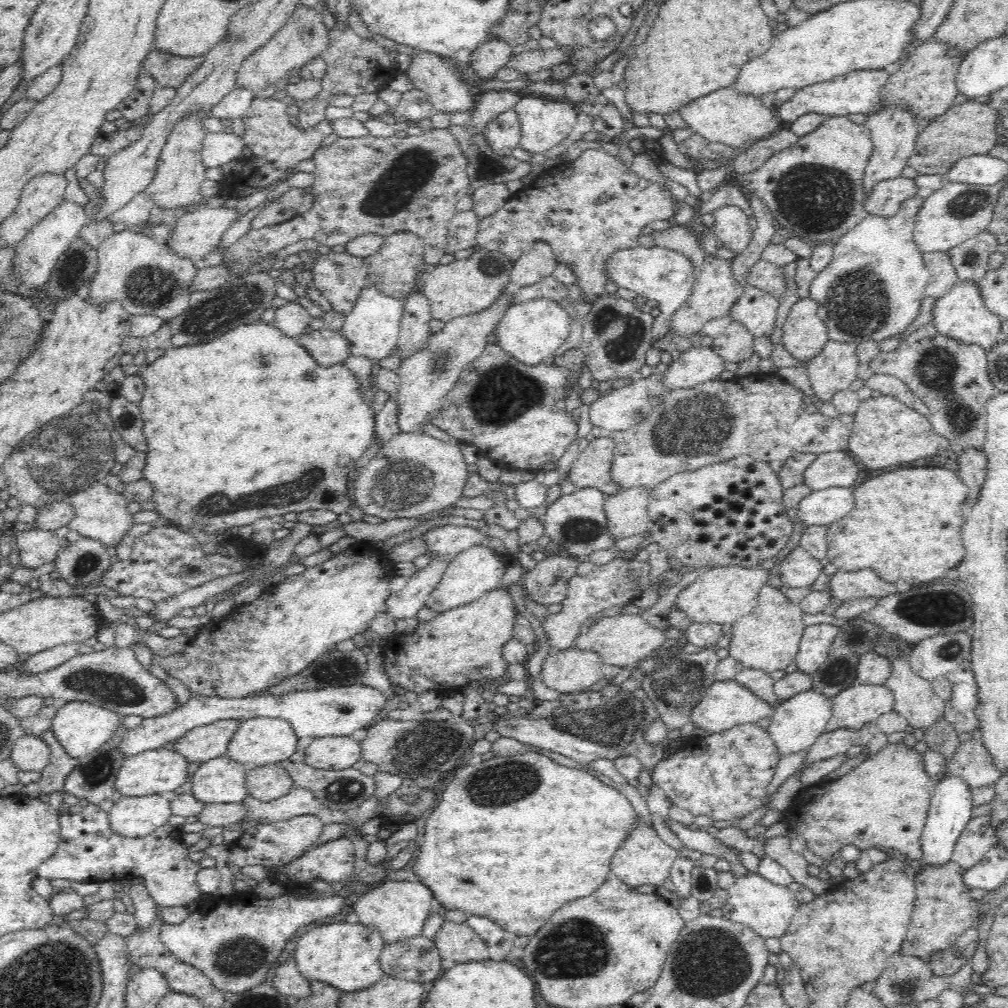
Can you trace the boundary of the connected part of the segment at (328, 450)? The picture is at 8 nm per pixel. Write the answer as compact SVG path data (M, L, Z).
M260 320L254 323L240 323L236 329L226 332L224 336L220 336L212 342L206 342L206 344L166 349L162 356L150 363L139 375L145 382L145 391L138 405L143 418L143 433L148 448L143 474L154 487L152 500L155 502L156 510L160 517L166 518L172 525L176 525L186 532L189 532L188 528L196 527L206 534L217 533L222 539L233 534L239 526L254 524L261 518L283 516L288 512L299 513L318 509L328 509L336 514L347 512L351 503L346 488L348 473L351 470L351 465L372 444L377 415L372 409L372 403L368 405L362 396L358 377L344 363L327 367L318 365L318 362L310 356L304 346L301 346L297 338L287 336L274 324L266 324Z

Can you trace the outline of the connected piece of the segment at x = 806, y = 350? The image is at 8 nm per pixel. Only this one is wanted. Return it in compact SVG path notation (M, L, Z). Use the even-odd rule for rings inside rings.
M810 297L799 299L792 305L784 322L781 344L800 361L818 356L829 341L827 327L817 308L817 301Z

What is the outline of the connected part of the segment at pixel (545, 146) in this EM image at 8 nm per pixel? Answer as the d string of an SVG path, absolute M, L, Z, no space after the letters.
M534 95L523 96L514 109L520 119L521 141L519 146L530 154L543 154L568 138L578 118L578 110L568 100L557 101Z

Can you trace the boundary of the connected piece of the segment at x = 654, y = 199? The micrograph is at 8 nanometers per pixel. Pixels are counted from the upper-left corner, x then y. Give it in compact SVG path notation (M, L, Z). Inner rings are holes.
M602 147L584 150L576 160L562 162L541 172L528 185L524 184L515 194L507 194L503 199L506 204L487 218L482 218L478 226L477 246L487 251L505 255L514 263L522 254L526 254L538 243L552 247L558 264L564 263L577 277L576 284L585 294L583 301L593 304L599 295L606 293L607 262L616 250L638 246L642 229L656 220L673 222L677 204L664 183L644 179L630 171L624 162ZM601 196L612 196L600 203Z

